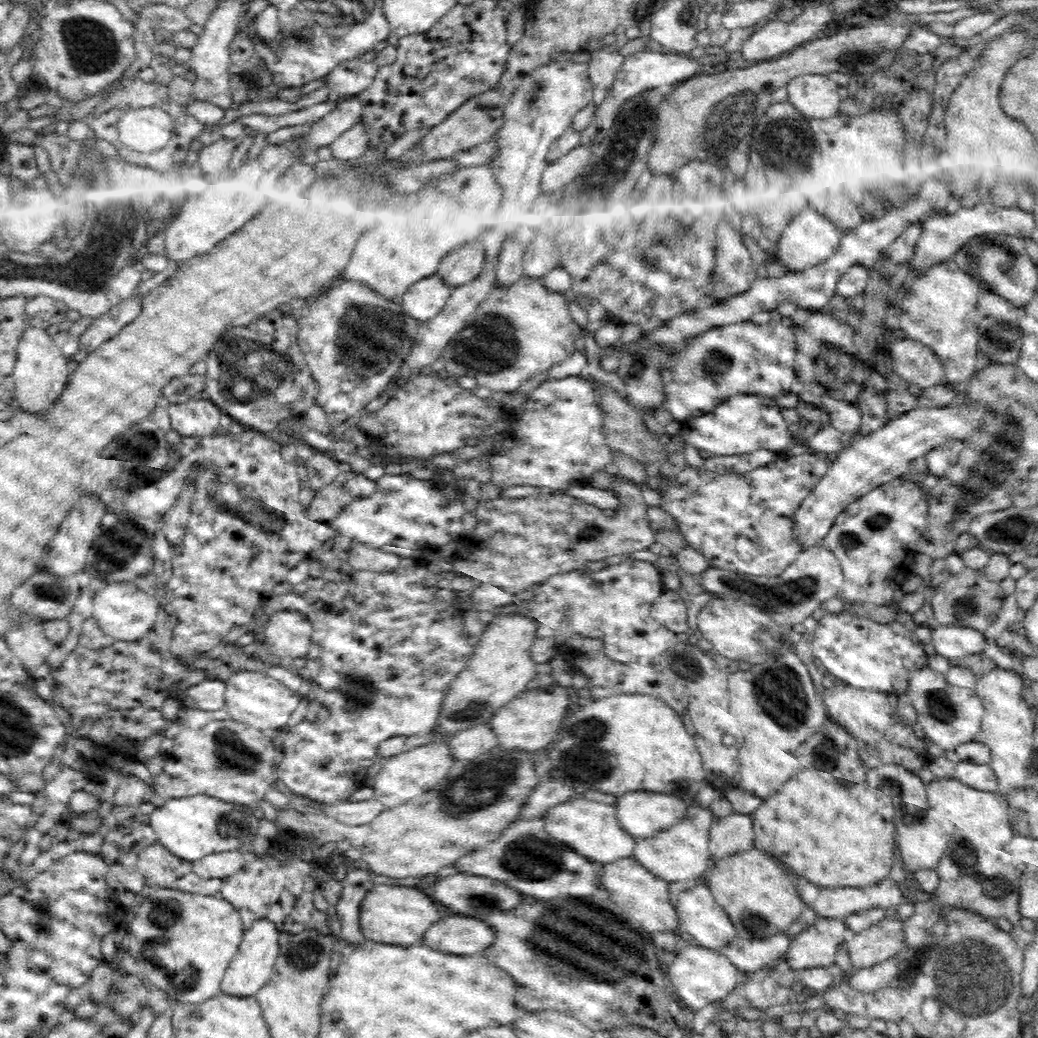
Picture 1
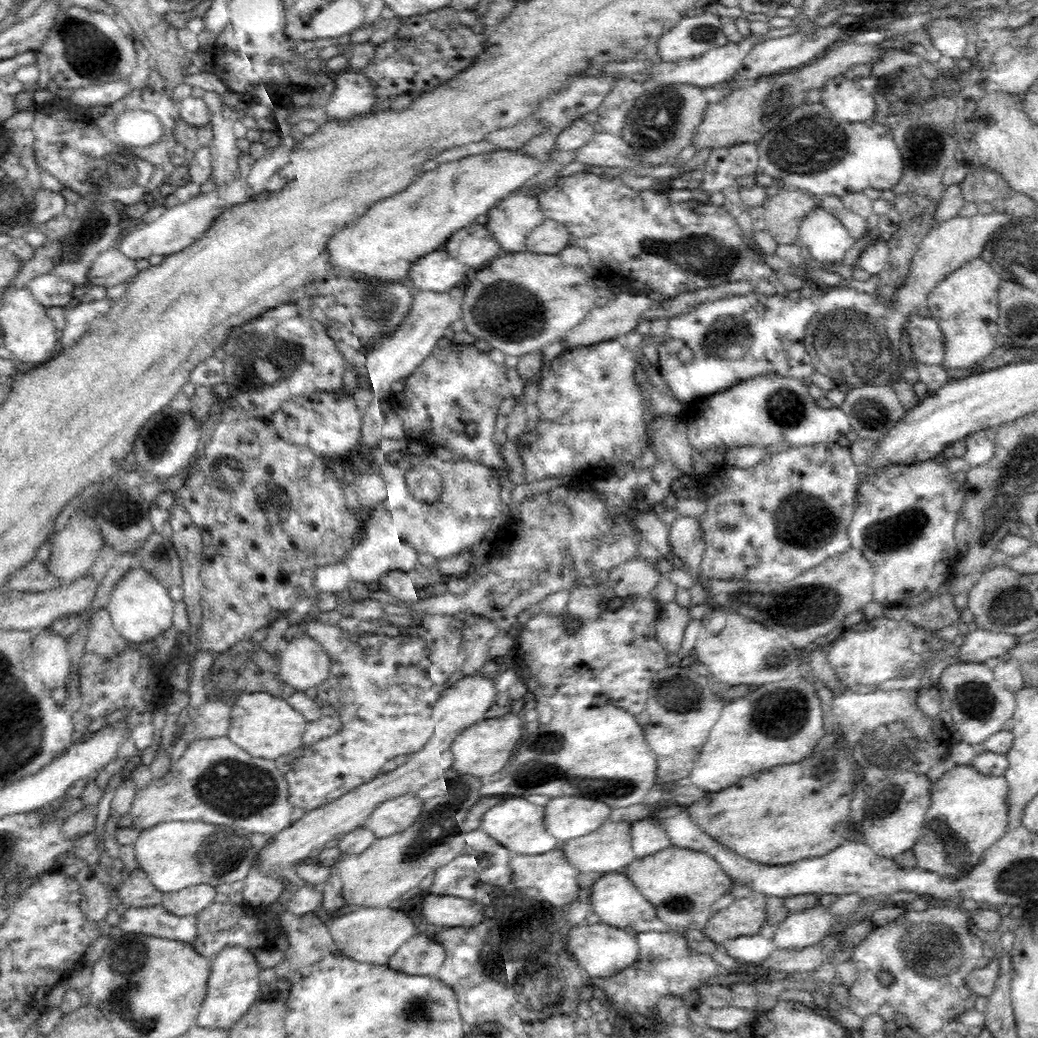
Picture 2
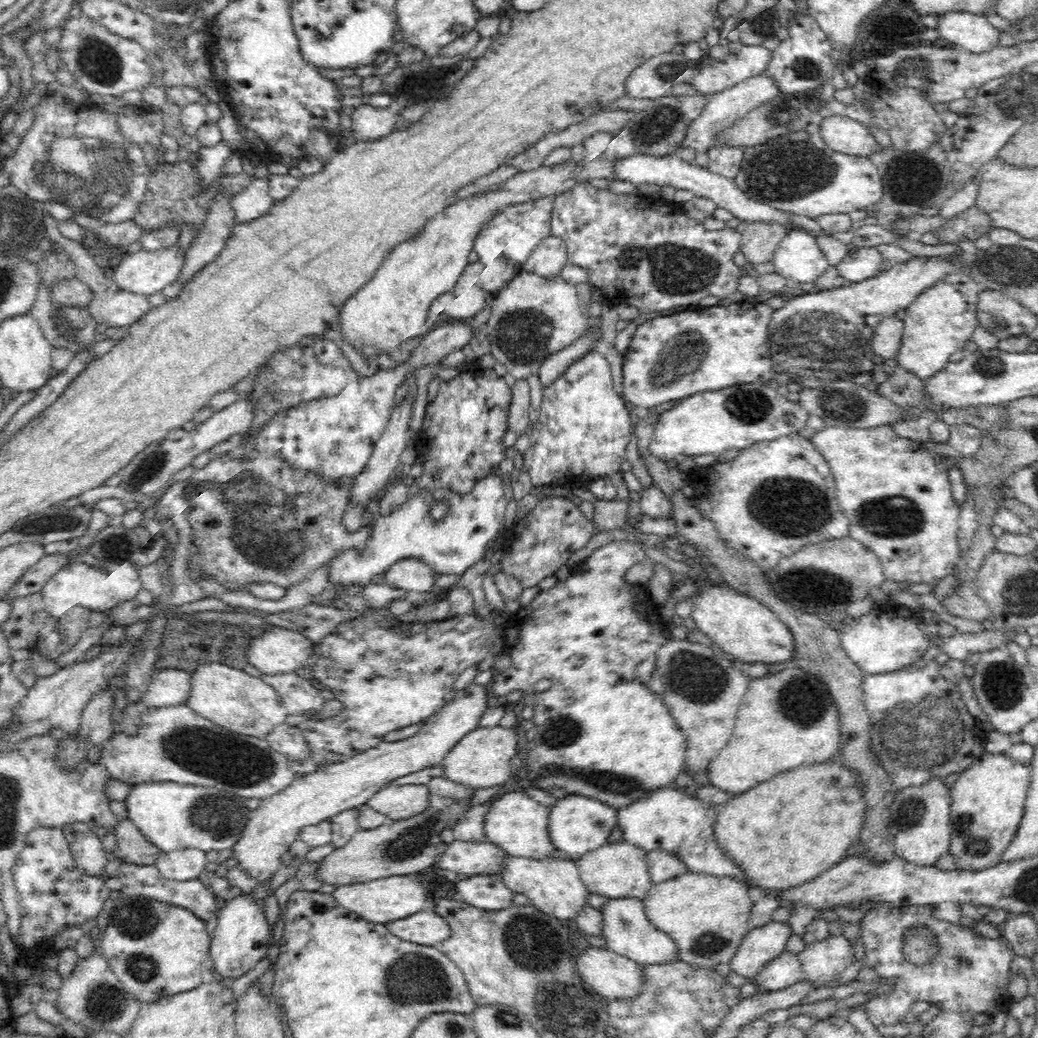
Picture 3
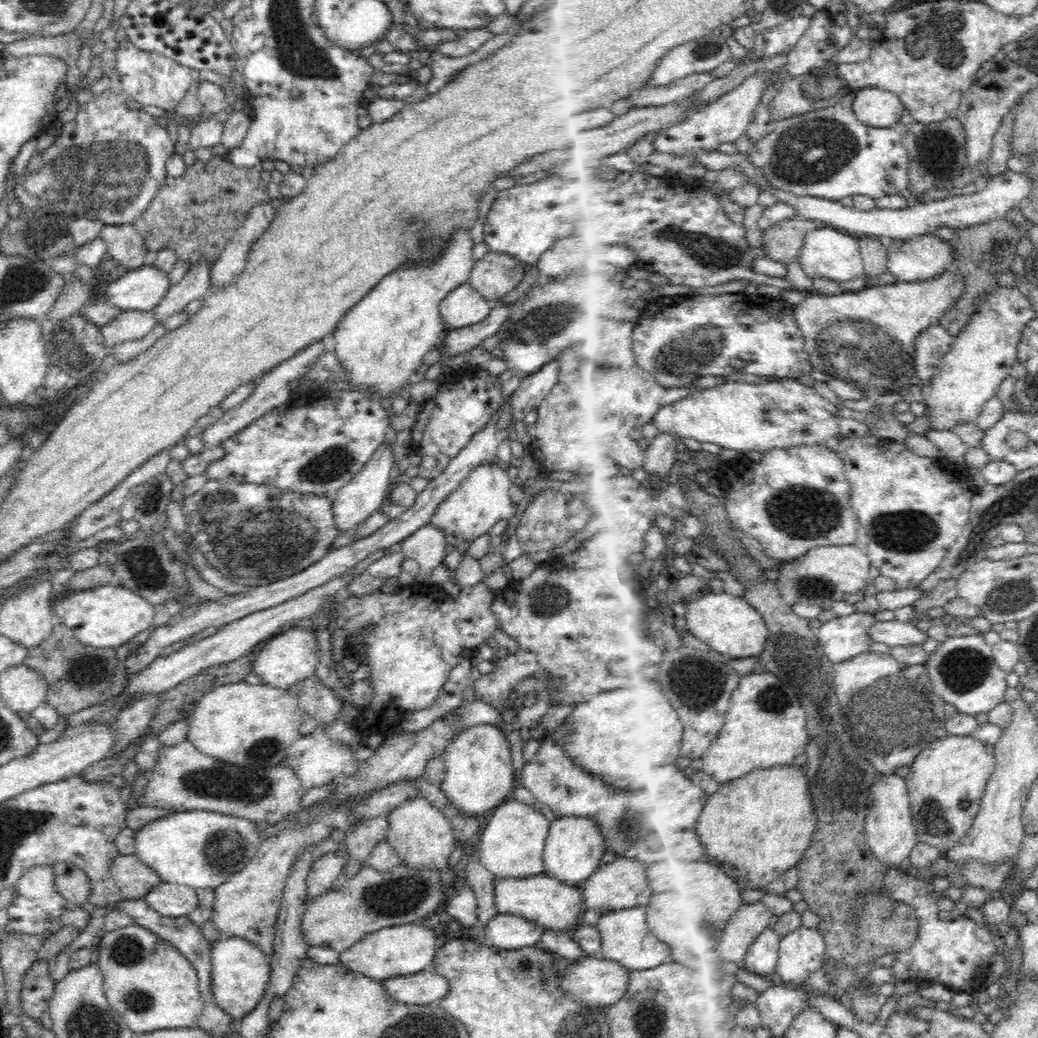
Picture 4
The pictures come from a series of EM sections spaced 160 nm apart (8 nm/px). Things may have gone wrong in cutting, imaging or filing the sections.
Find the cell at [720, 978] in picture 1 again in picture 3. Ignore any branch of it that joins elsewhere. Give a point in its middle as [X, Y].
[610, 976]

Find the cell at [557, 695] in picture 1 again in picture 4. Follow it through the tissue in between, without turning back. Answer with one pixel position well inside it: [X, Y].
[479, 773]

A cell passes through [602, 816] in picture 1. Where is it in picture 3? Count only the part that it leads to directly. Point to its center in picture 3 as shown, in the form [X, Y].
[515, 823]

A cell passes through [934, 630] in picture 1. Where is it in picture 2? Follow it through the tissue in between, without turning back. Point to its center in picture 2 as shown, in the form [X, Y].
[981, 646]

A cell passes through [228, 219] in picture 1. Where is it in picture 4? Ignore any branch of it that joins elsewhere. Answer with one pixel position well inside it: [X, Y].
[144, 288]

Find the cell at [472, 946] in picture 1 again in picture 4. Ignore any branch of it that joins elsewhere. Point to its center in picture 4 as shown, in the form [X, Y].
[428, 988]

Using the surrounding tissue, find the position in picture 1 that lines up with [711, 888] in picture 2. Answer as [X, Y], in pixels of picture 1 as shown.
[779, 910]

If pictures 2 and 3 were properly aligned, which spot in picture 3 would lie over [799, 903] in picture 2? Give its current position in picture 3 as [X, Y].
[829, 921]

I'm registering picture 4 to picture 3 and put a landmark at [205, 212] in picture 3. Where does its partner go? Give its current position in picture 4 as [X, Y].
[219, 219]

